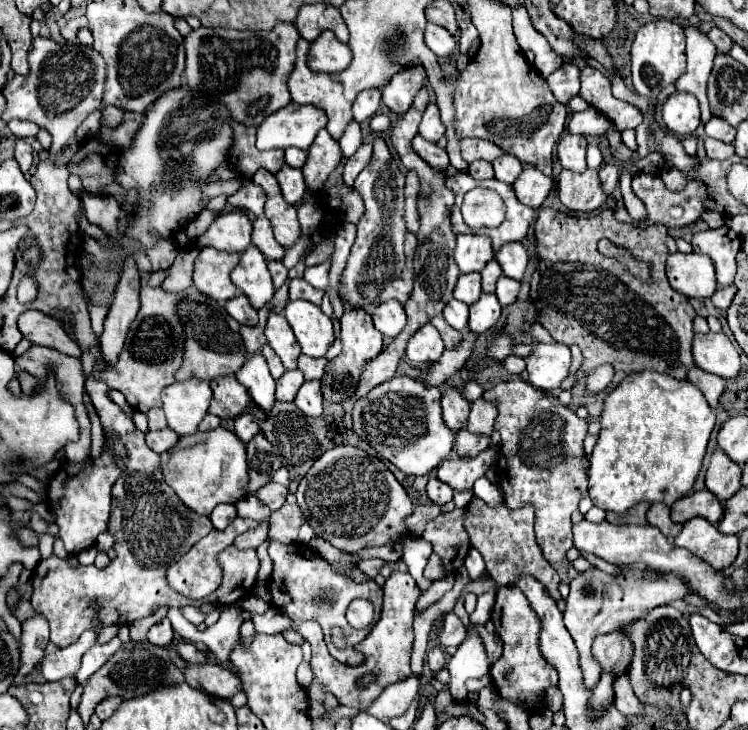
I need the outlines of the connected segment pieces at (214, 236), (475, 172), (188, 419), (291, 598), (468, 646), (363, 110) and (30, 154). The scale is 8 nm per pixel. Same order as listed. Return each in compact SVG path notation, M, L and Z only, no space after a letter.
M230 210L220 214L210 228L196 240L198 250L204 246L212 246L216 250L226 252L244 252L250 246L252 222L248 220L246 212Z
M476 160L470 164L468 168L470 176L476 178L476 180L484 180L484 178L494 178L494 168L490 162L484 162L484 160Z
M190 378L184 382L174 382L164 388L162 402L168 426L178 436L194 434L200 420L208 412L212 400L212 388L208 380Z
M290 544L290 558L274 558L274 572L272 572L272 580L270 580L270 590L274 596L272 604L276 608L280 608L282 612L286 612L290 618L294 618L294 624L298 624L300 620L316 620L324 630L324 638L326 638L328 646L332 646L332 628L334 626L342 628L346 642L348 642L348 648L344 648L344 654L346 654L344 662L348 662L350 666L356 666L362 662L362 656L354 652L354 646L366 636L368 630L352 628L344 614L348 610L348 604L354 598L370 600L374 604L376 616L380 614L382 588L374 580L356 584L350 578L334 572L332 566L324 558L320 558L314 550L310 550L308 546Z
M468 630L468 642L460 644L456 654L448 662L448 672L450 672L450 694L454 700L466 700L468 692L464 682L468 678L482 678L484 674L490 672L486 650L482 640Z
M370 88L370 90L364 90L356 96L354 100L354 108L352 108L352 114L354 114L354 120L356 122L364 122L364 120L370 120L378 108L380 108L380 102L382 102L382 94L378 88Z
M18 138L16 140L16 152L14 152L16 156L16 162L20 164L20 170L22 172L28 172L30 170L30 166L32 166L32 160L34 160L34 150L32 150L32 146L24 140L24 138Z

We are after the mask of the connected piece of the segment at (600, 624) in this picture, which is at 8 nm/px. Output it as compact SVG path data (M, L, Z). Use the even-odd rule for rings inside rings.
M626 566L620 568L618 574L606 574L602 570L590 570L584 574L578 574L570 582L570 596L566 598L566 610L564 610L564 624L568 632L572 634L576 648L580 652L580 670L584 676L584 686L586 690L594 690L602 666L592 654L592 642L596 634L612 632L616 628L622 628L626 624L624 618L636 620L648 610L654 610L656 606L668 604L670 600L678 600L690 594L690 590L680 582L680 578L672 578L670 574L656 574L654 570L648 570L648 566Z

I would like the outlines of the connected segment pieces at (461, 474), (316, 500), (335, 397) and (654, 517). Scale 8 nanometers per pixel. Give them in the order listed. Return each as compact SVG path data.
M490 446L488 450L480 452L478 456L458 456L456 452L446 458L438 466L438 478L446 484L450 484L454 490L466 490L472 488L472 484L486 474L490 468L494 456L496 456L496 446Z
M336 446L324 452L298 484L296 498L306 516L306 522L314 528L316 536L328 540L334 548L348 554L370 546L400 542L404 536L404 518L412 512L412 502L394 474L378 458L372 458L354 446Z
M350 308L340 318L340 340L342 340L342 354L326 364L326 372L322 376L322 394L324 400L328 402L342 402L354 394L358 376L362 372L362 362L380 354L384 336L374 328L372 318L364 308Z
M660 502L650 506L646 520L648 520L648 524L660 528L666 536L676 536L682 530L682 524L676 524L670 520L670 508L666 504L660 504Z

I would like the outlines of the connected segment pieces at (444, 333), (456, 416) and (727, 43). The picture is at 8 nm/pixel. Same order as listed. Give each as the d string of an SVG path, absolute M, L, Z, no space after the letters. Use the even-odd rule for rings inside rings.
M434 316L434 318L430 320L430 324L440 332L442 340L444 340L444 344L446 344L448 348L452 348L452 346L462 338L462 332L454 330L454 328L444 320L444 316Z
M446 386L442 392L442 410L444 410L444 422L450 430L458 432L466 426L466 418L470 412L470 404L464 400L458 388Z
M714 26L714 28L708 32L708 38L716 44L718 52L730 52L730 48L732 48L732 40L730 40L728 34L724 34L720 28Z

